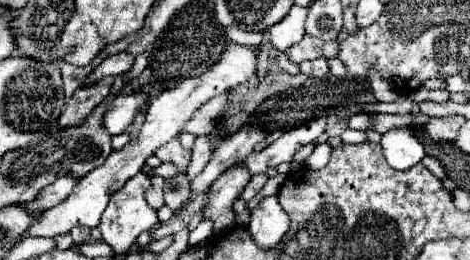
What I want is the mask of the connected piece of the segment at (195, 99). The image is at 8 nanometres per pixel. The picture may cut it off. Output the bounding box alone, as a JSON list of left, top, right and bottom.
[23,43,257,239]

